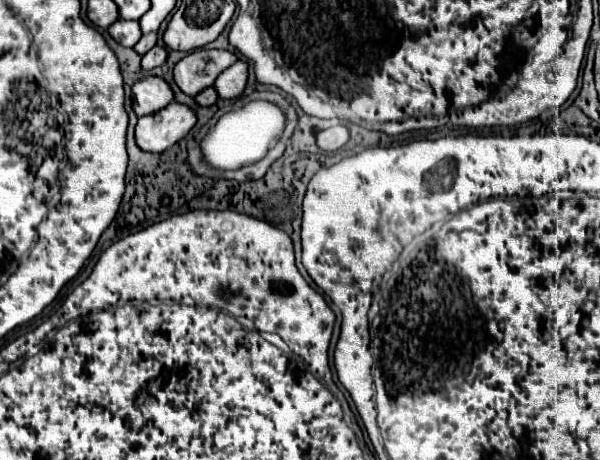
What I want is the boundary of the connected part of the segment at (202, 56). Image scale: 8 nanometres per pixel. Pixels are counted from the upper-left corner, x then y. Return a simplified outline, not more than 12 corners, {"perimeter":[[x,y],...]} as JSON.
{"perimeter":[[197,49],[173,69],[173,83],[195,97],[237,57]]}

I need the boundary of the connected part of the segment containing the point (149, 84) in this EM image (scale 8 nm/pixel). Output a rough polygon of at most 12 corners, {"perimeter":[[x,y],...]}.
{"perimeter":[[161,77],[133,85],[133,111],[151,115],[173,101]]}

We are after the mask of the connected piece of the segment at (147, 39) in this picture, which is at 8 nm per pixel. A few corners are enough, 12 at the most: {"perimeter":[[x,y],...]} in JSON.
{"perimeter":[[157,33],[143,35],[133,47],[145,55],[157,43]]}

